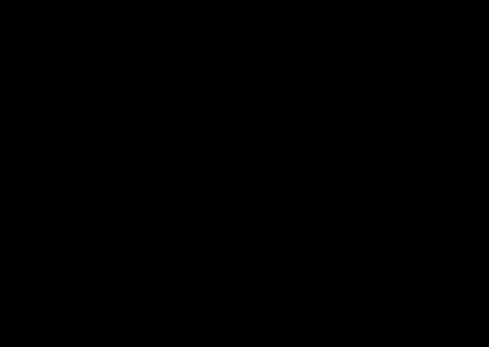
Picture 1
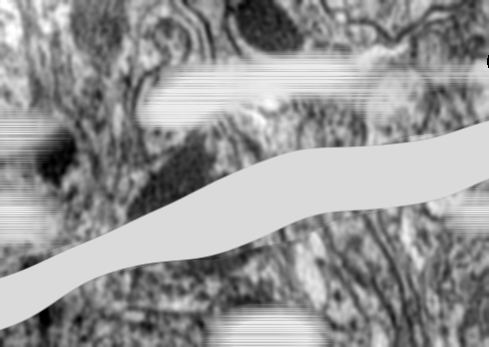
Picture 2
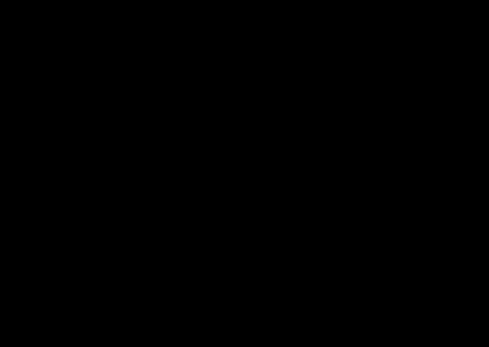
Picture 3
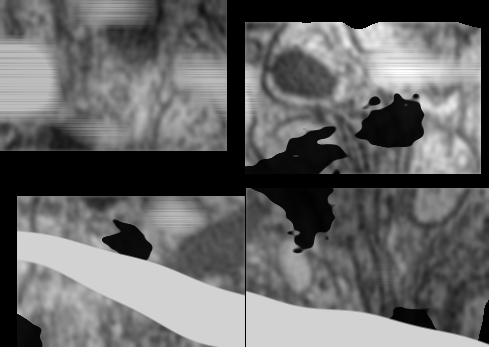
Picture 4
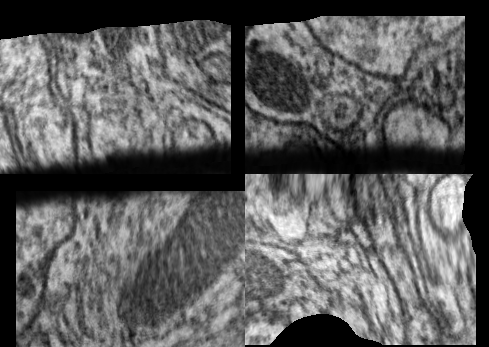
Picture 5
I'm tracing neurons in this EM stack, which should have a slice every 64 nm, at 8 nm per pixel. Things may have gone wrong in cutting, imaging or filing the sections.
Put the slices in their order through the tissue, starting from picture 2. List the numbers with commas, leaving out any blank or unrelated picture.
2, 4, 5

